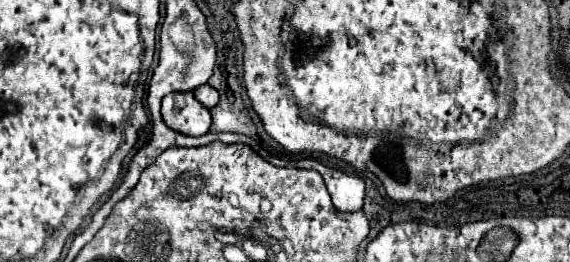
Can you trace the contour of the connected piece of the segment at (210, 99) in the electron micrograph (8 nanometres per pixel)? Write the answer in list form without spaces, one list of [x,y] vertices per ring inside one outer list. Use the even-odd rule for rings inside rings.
[[[202,85],[200,89],[194,91],[194,97],[206,107],[206,109],[214,109],[218,105],[218,91],[210,85]]]

